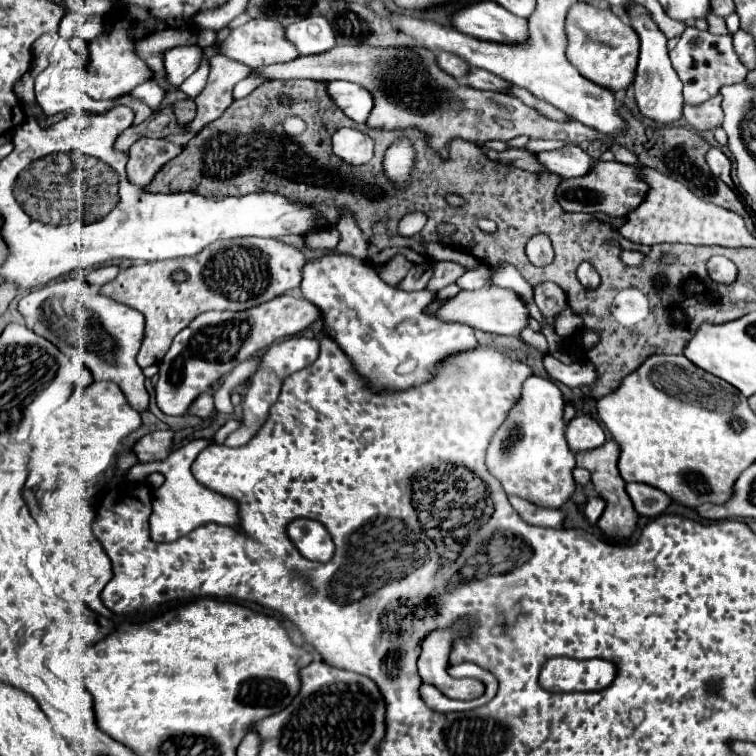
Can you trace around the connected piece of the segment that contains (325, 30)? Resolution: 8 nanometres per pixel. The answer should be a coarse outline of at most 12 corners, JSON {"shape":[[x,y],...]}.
{"shape":[[307,17],[285,29],[301,55],[335,47],[323,17]]}

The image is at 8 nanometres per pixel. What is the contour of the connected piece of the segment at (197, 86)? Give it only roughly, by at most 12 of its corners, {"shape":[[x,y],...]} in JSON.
{"shape":[[201,55],[197,71],[179,87],[189,99],[207,83],[209,59]]}

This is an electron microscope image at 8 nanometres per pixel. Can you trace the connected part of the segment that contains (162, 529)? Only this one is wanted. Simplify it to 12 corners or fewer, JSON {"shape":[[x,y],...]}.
{"shape":[[189,441],[163,461],[137,461],[133,483],[161,473],[151,539],[175,541],[209,523],[239,527],[235,501],[189,471],[211,441]]}

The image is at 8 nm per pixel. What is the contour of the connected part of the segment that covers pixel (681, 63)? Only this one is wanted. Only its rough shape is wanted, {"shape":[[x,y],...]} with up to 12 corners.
{"shape":[[693,25],[669,51],[685,103],[739,83],[747,67],[729,35]]}

